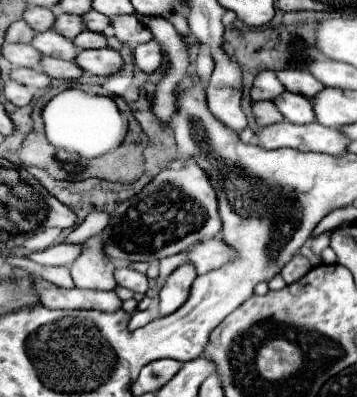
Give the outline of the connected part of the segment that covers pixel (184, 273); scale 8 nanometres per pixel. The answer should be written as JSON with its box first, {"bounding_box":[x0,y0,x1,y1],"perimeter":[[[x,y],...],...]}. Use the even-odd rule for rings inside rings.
{"bounding_box":[158,264,196,316],"perimeter":[[[184,264],[168,276],[164,288],[160,290],[160,304],[158,304],[160,316],[168,316],[170,312],[178,310],[182,302],[186,302],[194,278],[196,278],[196,270],[192,264]]]}

